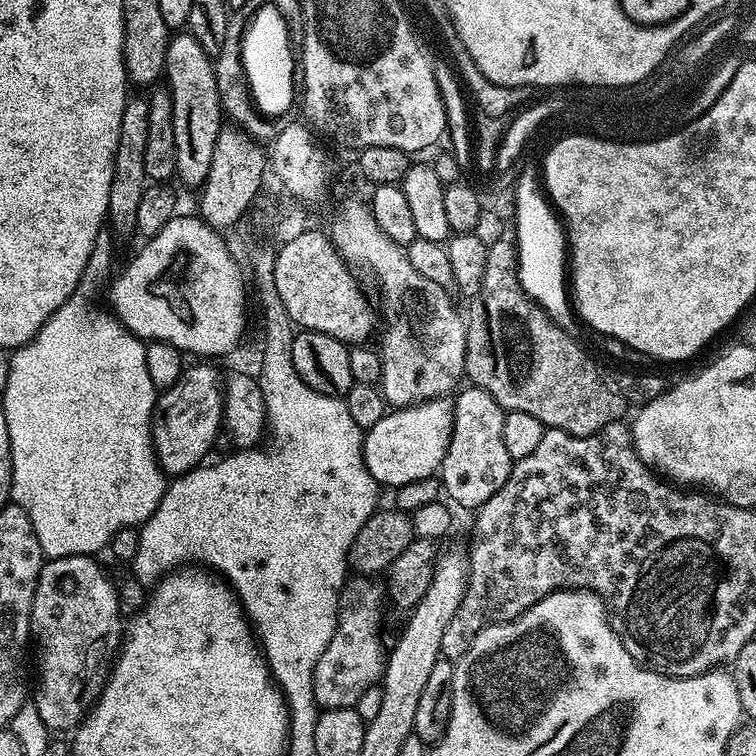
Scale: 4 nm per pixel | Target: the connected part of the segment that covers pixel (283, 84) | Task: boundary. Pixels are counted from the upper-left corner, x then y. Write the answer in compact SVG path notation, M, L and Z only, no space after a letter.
M272 2L255 10L245 21L240 39L240 54L247 91L253 104L263 117L277 118L286 113L294 100L296 79L296 56L288 47L290 36L283 14Z

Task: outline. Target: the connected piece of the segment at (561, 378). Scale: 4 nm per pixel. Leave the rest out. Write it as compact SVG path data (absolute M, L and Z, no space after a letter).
M503 238L493 244L488 245L488 253L486 254L486 274L482 274L482 286L478 290L478 294L471 297L472 304L466 308L466 358L464 359L464 371L467 379L471 381L475 387L486 390L498 401L500 407L509 412L521 412L522 414L534 414L534 418L538 418L544 423L545 429L557 428L563 432L568 432L571 436L592 436L595 432L601 432L607 424L617 423L621 419L620 416L626 409L626 401L615 387L608 388L606 381L600 377L600 372L596 369L596 364L580 349L580 340L575 336L566 334L552 321L547 313L532 300L530 294L523 289L522 282L519 280L517 272L517 247L511 239Z

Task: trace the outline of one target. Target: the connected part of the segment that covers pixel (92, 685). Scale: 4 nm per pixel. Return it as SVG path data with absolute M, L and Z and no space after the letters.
M58 556L49 559L40 571L40 581L34 594L30 632L35 647L36 644L40 647L40 689L37 692L35 689L34 703L52 734L68 734L79 728L99 702L126 632L126 624L120 621L122 609L117 585L112 585L111 578L96 560L99 559L92 556Z

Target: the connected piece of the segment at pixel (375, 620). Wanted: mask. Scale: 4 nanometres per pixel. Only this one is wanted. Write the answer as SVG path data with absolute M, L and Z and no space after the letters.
M352 578L347 581L340 597L340 621L336 624L334 638L330 638L330 646L322 650L322 658L318 658L318 666L314 666L314 702L317 709L355 708L358 698L362 698L370 686L380 684L386 663L385 649L380 649L380 603L385 603L386 596L372 578Z

